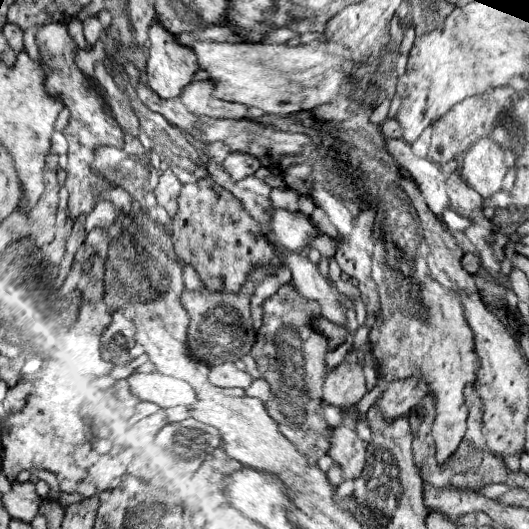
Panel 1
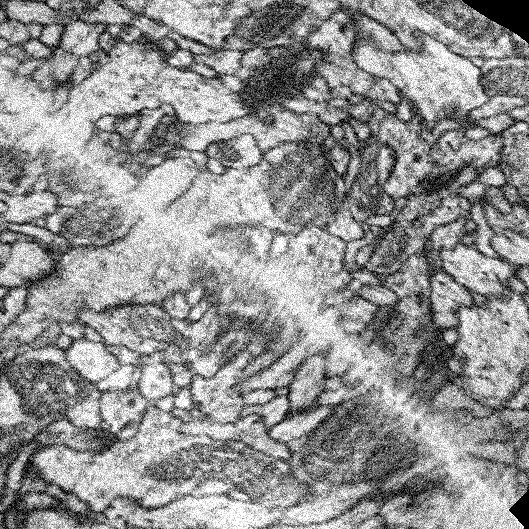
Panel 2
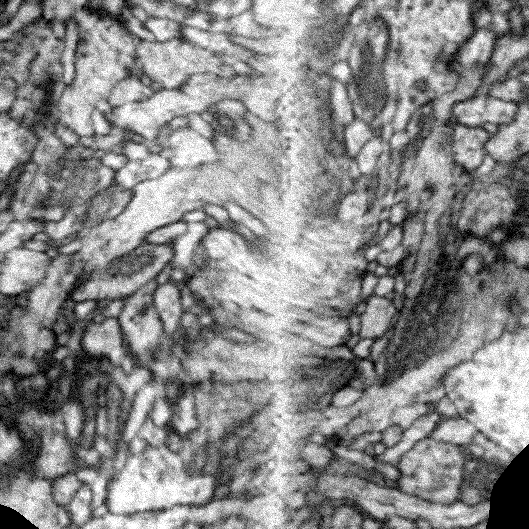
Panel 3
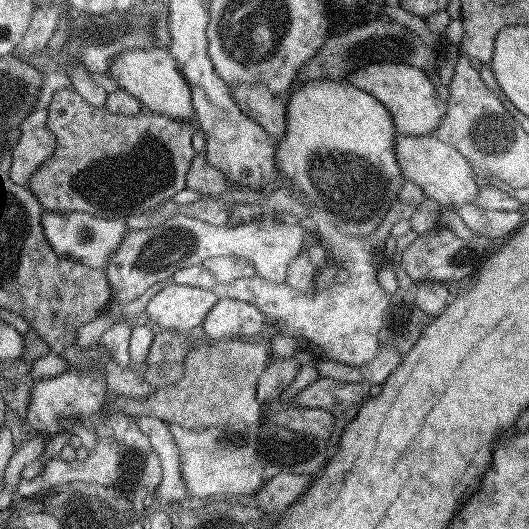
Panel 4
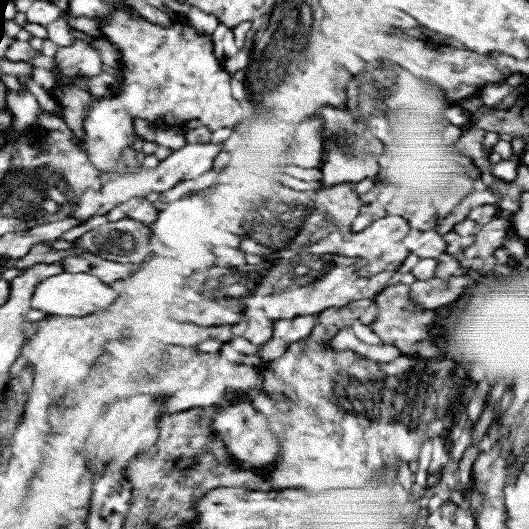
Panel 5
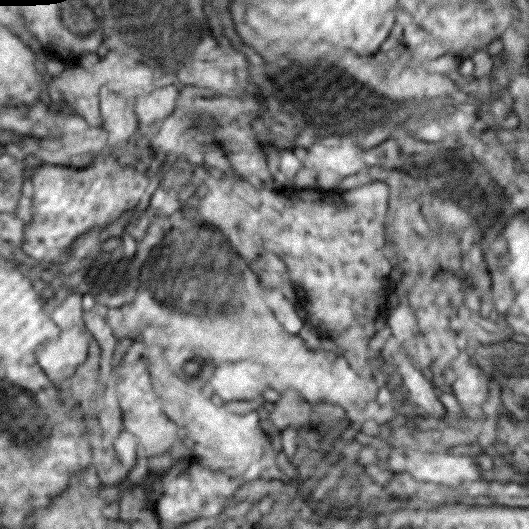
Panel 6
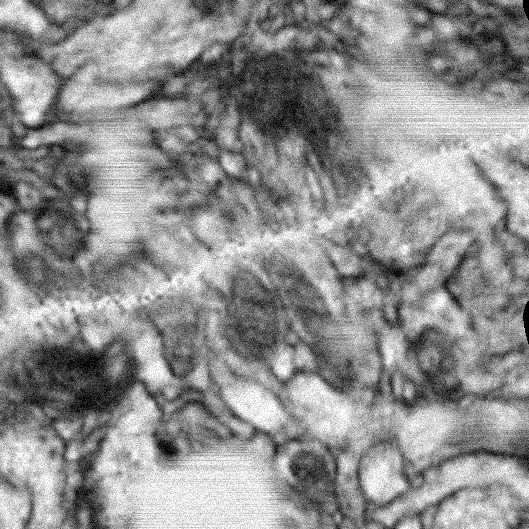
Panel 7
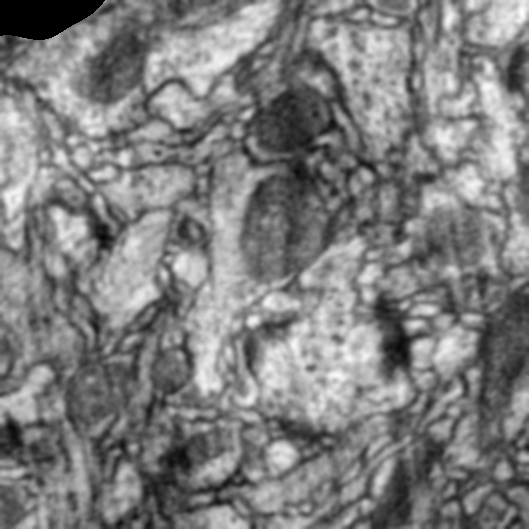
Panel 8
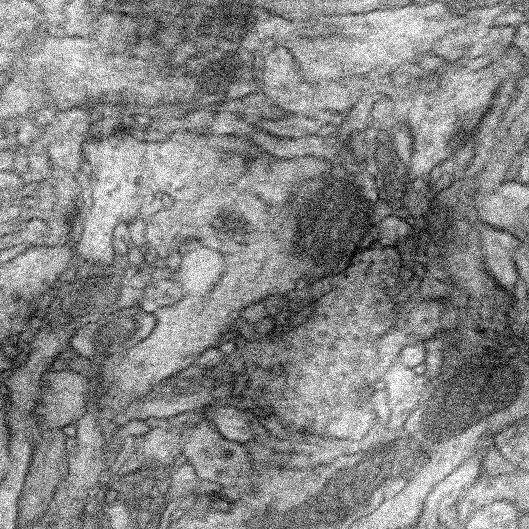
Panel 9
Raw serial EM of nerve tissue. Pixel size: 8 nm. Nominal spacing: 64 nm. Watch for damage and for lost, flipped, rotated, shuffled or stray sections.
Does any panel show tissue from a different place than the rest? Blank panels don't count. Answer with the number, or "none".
4

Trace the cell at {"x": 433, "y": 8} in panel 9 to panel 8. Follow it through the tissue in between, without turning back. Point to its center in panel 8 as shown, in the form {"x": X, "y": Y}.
{"x": 92, "y": 74}

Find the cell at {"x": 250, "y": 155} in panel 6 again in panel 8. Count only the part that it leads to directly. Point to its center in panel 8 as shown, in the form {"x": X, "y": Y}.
{"x": 398, "y": 285}

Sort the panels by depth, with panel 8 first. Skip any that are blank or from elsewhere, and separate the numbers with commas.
8, 6, 3, 9, 2, 1, 7, 5

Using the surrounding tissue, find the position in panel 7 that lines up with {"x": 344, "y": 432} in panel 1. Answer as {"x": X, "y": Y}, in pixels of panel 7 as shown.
{"x": 385, "y": 347}

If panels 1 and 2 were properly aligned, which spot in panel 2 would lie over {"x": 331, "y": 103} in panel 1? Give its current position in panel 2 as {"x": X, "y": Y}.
{"x": 452, "y": 399}

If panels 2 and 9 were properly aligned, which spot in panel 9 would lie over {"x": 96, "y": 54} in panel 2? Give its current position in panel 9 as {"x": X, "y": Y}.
{"x": 86, "y": 168}

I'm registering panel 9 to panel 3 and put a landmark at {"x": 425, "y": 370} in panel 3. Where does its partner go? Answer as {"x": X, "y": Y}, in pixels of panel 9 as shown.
{"x": 472, "y": 432}

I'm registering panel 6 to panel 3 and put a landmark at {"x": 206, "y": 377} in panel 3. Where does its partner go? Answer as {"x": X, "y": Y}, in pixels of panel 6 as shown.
{"x": 431, "y": 250}

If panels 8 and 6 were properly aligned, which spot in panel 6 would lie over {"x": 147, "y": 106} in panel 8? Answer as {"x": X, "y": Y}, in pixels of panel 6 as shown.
{"x": 59, "y": 388}

